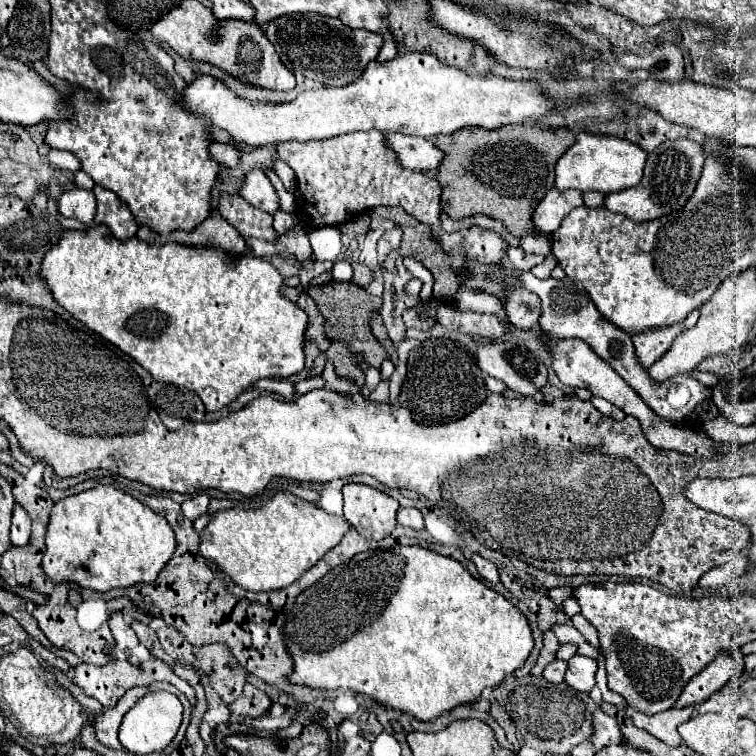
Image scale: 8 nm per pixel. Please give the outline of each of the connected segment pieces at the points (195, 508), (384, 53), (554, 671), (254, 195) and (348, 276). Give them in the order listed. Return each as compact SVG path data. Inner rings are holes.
M201 493L201 495L193 497L193 499L187 499L187 501L181 505L181 511L183 511L183 515L185 515L187 519L195 521L199 515L207 513L209 501L211 501L211 497L209 497L207 493Z
M385 37L385 43L383 43L377 59L379 59L379 61L389 61L389 59L393 59L395 55L397 55L397 43L395 43L391 37Z
M555 659L553 663L549 663L549 665L545 667L543 677L545 677L549 683L561 683L565 671L567 671L567 663L561 661L561 659Z
M253 169L245 175L243 185L239 187L239 195L253 207L263 209L267 213L275 213L279 209L279 197L261 169Z
M339 259L333 265L333 279L335 281L351 281L353 279L353 267L347 259Z

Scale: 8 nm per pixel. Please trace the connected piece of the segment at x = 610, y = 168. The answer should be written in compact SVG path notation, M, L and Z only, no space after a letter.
M579 133L575 145L571 145L565 155L557 161L557 189L577 189L585 191L601 191L601 193L615 193L627 187L637 187L639 179L643 177L643 167L647 161L647 151L639 145L615 137L615 135L593 135L593 133Z

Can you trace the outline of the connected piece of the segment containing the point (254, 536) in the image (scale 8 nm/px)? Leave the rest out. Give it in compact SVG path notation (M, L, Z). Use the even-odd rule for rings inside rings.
M277 493L259 509L227 509L213 515L201 533L201 555L215 561L247 591L279 591L309 571L331 547L337 547L349 523L289 493Z

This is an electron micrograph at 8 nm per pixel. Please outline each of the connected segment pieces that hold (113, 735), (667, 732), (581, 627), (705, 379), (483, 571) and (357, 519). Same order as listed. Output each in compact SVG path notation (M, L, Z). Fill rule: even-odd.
M151 683L147 687L135 687L135 689L129 689L123 699L119 699L119 703L115 707L109 707L109 709L103 709L99 715L95 715L95 719L91 719L91 723L95 723L95 737L99 739L99 743L103 743L105 747L111 747L111 749L117 749L121 751L123 745L119 743L117 739L117 729L119 729L119 723L121 723L121 717L125 715L125 711L129 711L129 707L135 705L135 701L139 701L143 695L147 695L149 691L173 691L175 695L179 691L175 691L173 685L169 683Z
M671 707L671 709L667 709L667 711L661 711L659 715L651 715L651 717L649 717L649 715L643 715L643 713L639 713L639 711L635 711L635 713L631 715L631 719L633 719L633 723L635 723L637 727L649 731L653 737L661 739L663 743L667 743L667 745L671 745L671 747L677 747L677 745L683 743L683 739L681 739L681 735L679 735L677 727L679 727L681 723L685 723L685 721L691 717L691 713L693 713L693 707L683 707L683 709Z
M573 615L571 617L571 623L587 639L587 643L591 643L593 647L599 647L597 631L595 631L595 627L591 627L591 623L587 623L587 619L583 619L583 615Z
M693 371L693 379L697 379L699 383L703 383L705 387L715 387L715 383L719 383L719 375L715 373L705 373L705 371Z
M473 553L473 563L477 565L477 571L479 571L479 575L485 579L485 581L489 581L489 583L497 583L499 581L499 571L497 571L497 567L491 563L491 561L487 561L487 559L483 559L479 553Z
M347 483L343 487L345 499L345 519L351 523L353 529L365 539L379 541L389 535L397 521L399 503L389 495L359 483Z

